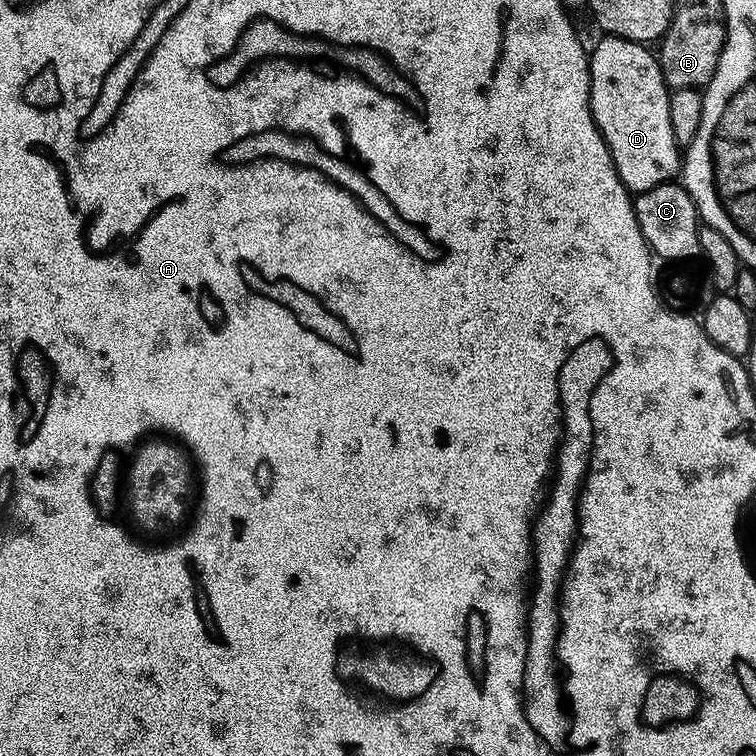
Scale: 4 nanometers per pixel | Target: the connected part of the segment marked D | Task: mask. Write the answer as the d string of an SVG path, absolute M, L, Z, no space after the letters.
M621 36L599 37L596 45L591 45L588 61L588 77L592 80L588 101L592 107L592 117L596 128L602 134L612 155L618 178L628 188L629 193L639 194L659 184L669 183L672 176L681 171L682 152L674 138L670 126L670 106L668 105L669 87L664 83L660 62L655 51L638 40L627 40Z

